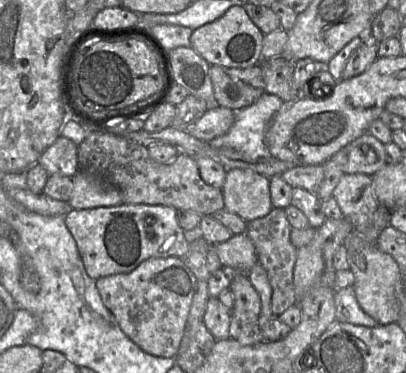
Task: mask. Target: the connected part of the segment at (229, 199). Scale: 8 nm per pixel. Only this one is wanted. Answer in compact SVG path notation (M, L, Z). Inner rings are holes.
M228 170L221 188L224 209L246 222L267 215L273 209L269 184L269 177L251 170Z

